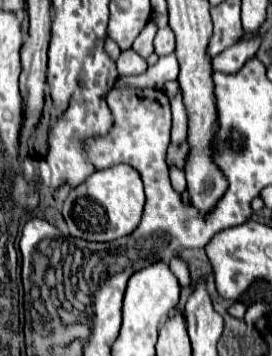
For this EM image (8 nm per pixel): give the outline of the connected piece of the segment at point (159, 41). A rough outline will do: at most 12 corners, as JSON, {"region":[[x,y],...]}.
{"region":[[171,27],[155,35],[155,53],[169,55],[175,51],[175,35]]}

